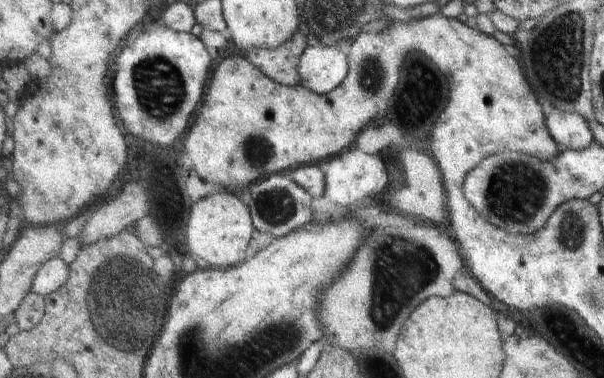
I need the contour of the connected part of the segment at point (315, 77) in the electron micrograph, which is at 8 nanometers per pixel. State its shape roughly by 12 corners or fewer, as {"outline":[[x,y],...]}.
{"outline":[[339,47],[307,48],[299,69],[305,87],[328,94],[349,77]]}

